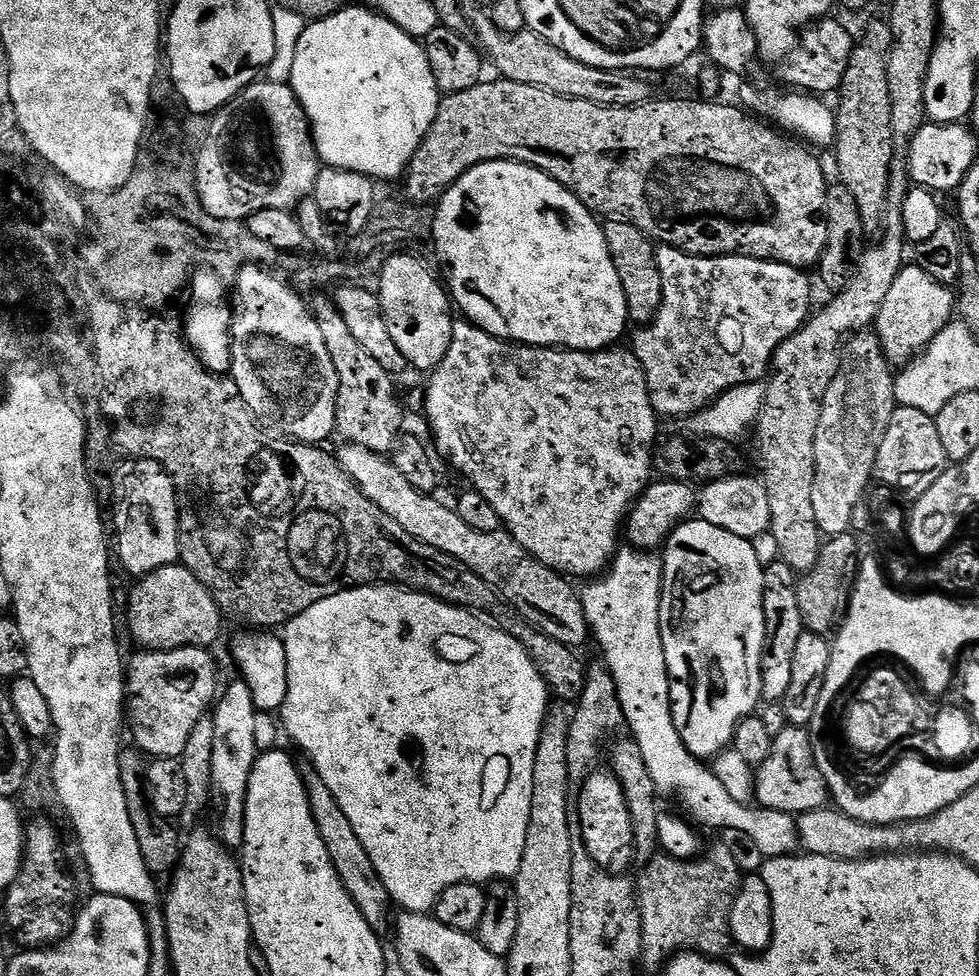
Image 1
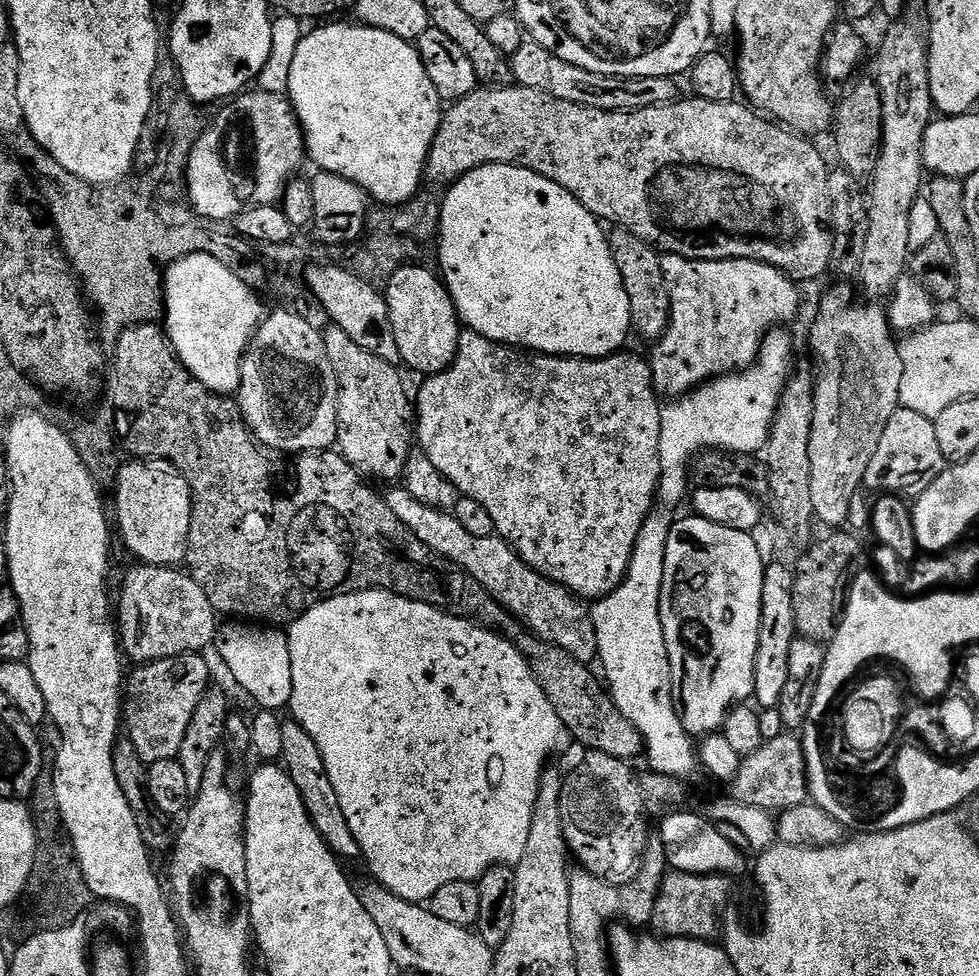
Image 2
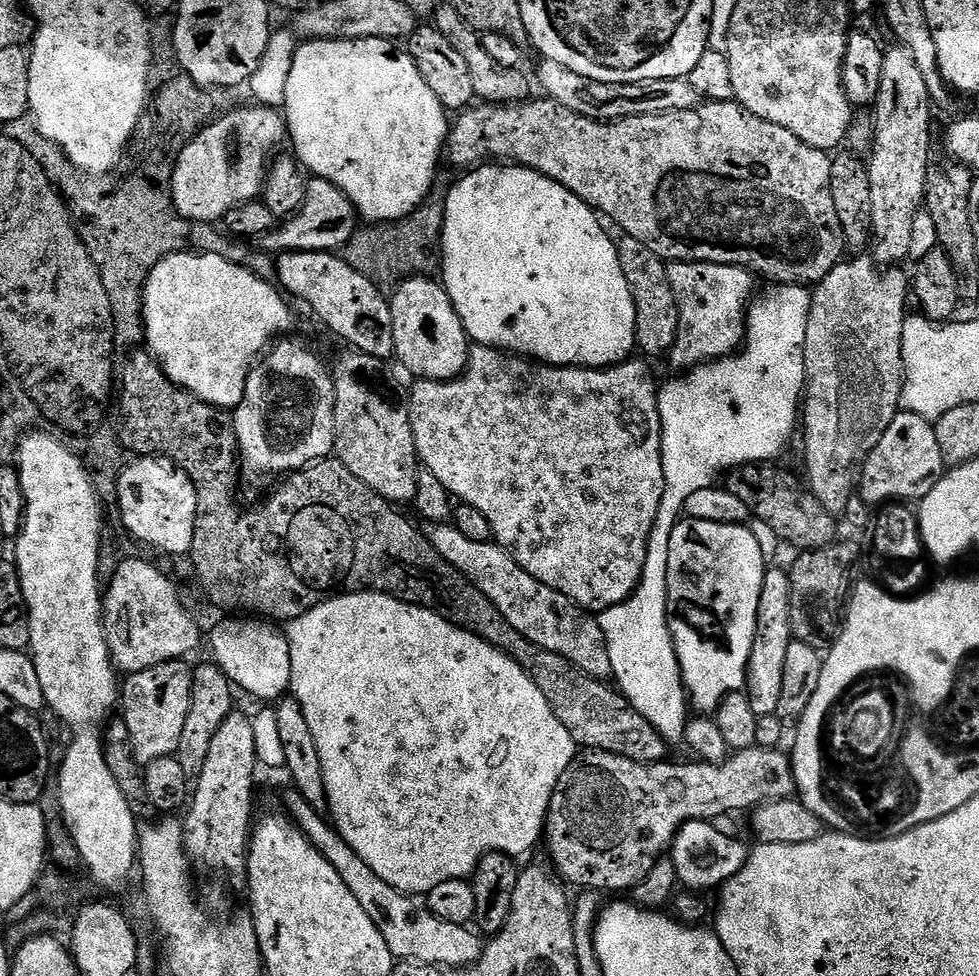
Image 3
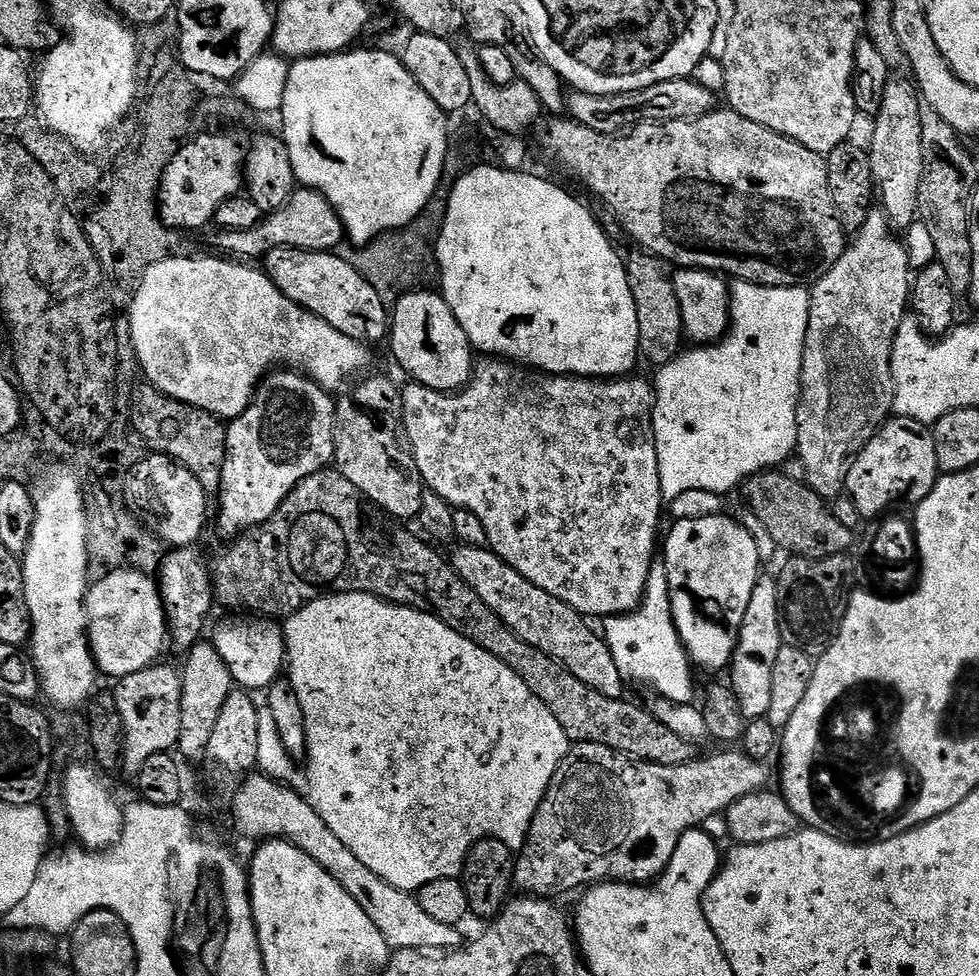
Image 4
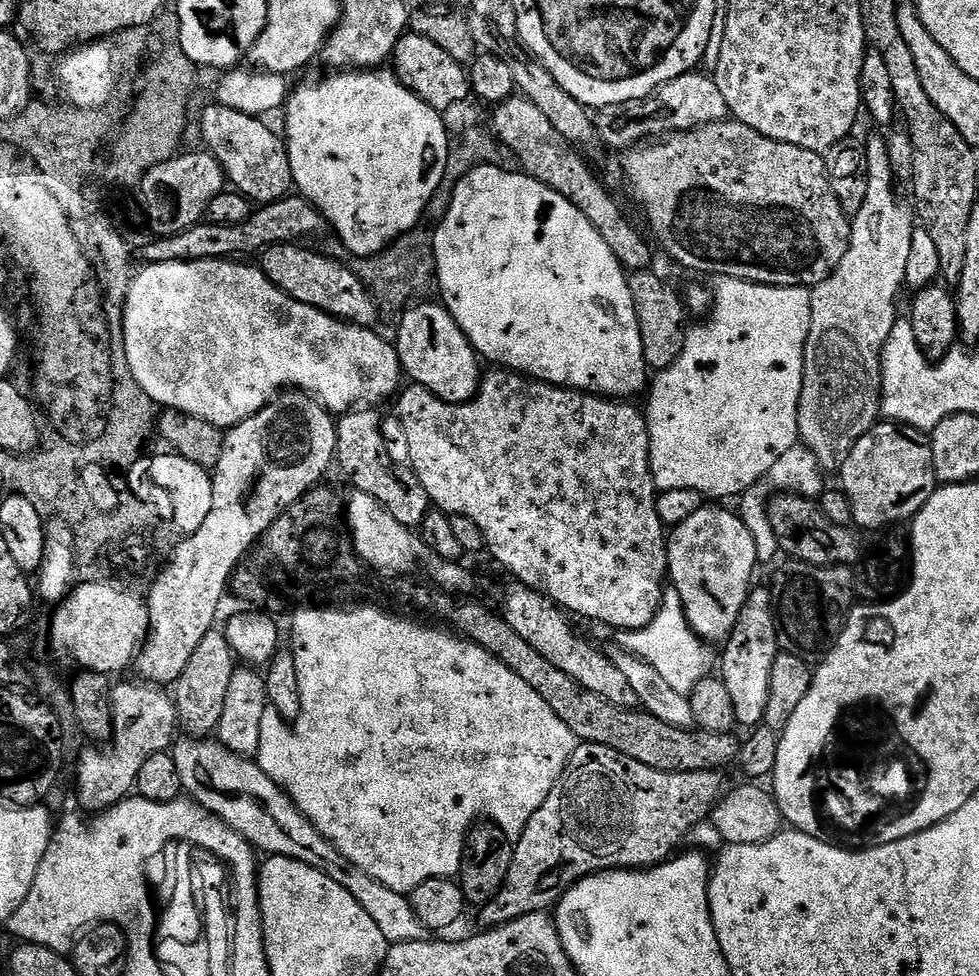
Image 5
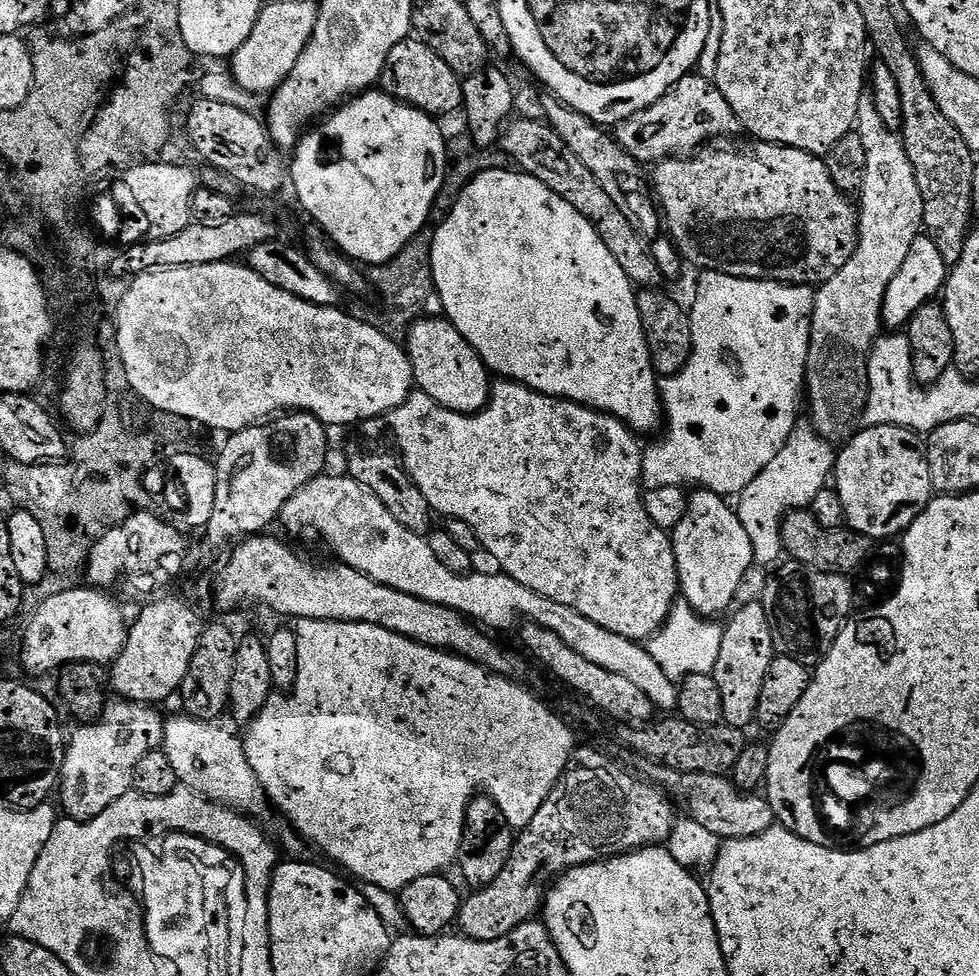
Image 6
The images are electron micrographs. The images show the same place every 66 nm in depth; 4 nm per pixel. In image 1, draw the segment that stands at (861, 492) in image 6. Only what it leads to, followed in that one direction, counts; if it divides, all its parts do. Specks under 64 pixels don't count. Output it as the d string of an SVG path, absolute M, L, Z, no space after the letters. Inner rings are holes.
M897 407L886 430L886 438L882 438L882 446L878 446L875 479L892 488L905 488L908 492L923 494L934 486L934 482L938 482L938 478L942 478L948 467L950 461L946 449L942 447L935 419L922 414L922 410Z

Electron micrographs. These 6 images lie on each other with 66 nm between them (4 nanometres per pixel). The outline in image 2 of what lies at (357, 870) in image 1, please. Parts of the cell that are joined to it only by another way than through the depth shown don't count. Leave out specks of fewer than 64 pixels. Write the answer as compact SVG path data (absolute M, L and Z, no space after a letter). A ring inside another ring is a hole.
M293 720L283 723L282 730L282 750L280 760L282 766L294 786L298 789L299 797L306 806L307 814L314 822L320 837L327 843L327 846L335 855L342 860L346 858L359 859L360 847L357 839L350 831L349 823L346 821L346 814L342 812L339 805L338 794L331 785L330 776L325 773L325 762L322 761L321 751L318 750L317 743L311 738L301 724Z

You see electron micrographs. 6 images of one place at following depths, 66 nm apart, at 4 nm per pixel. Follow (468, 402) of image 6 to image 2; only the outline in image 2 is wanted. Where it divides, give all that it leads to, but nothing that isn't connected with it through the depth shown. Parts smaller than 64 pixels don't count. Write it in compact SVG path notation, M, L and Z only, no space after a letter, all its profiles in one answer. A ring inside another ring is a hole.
M407 264L386 281L390 326L394 326L394 342L398 342L401 361L416 372L424 372L425 377L435 376L450 367L458 354L462 331L462 321L456 314L452 296L444 287L443 279L430 269Z

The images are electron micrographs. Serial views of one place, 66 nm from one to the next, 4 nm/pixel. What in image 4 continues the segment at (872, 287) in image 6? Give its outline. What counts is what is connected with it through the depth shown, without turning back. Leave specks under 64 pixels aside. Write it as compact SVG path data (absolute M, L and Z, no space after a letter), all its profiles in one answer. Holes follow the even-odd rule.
M873 210L860 231L851 237L842 258L834 262L832 269L819 282L811 285L810 318L796 411L798 438L795 455L804 466L803 479L823 500L832 502L837 496L845 495L850 461L893 415L892 343L910 308L913 279L913 269L908 266L908 250L888 223L888 215L883 210Z

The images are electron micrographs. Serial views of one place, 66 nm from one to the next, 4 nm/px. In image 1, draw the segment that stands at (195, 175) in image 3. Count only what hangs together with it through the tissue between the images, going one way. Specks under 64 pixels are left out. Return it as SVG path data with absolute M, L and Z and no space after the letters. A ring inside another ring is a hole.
M257 82L243 88L230 103L211 117L208 137L196 157L196 185L202 206L214 218L247 221L258 210L292 210L316 191L316 179L322 167L312 138L312 126L296 91L288 84Z

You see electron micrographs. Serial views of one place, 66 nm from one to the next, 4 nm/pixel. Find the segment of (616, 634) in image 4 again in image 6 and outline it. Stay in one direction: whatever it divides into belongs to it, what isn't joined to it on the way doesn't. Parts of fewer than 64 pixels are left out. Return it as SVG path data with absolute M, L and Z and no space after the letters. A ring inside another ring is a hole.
M678 602L670 610L660 631L648 637L646 647L650 658L654 658L654 662L666 670L671 680L679 682L690 674L712 674L718 662L718 650L722 650L723 637L723 623L702 617L686 602Z

